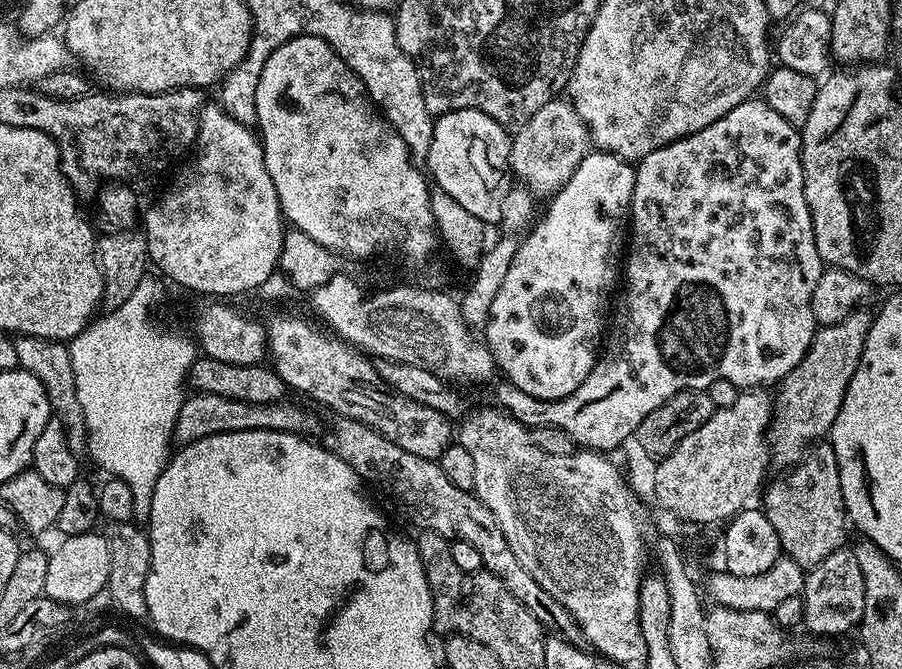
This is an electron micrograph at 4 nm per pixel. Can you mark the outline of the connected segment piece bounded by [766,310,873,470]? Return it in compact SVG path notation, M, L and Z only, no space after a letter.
M853 310L840 319L838 324L823 325L813 338L802 362L798 362L798 366L794 366L794 370L790 370L790 374L785 376L779 385L780 393L775 393L774 396L772 422L768 426L766 443L771 463L775 467L777 464L780 470L795 465L796 461L804 455L810 442L819 441L831 433L832 423L834 418L838 418L838 410L842 406L842 398L846 394L846 386L850 386L850 378L854 374L854 370L858 368L858 362L862 356L862 346L866 342L866 334L872 325L873 313L864 311L868 310Z

